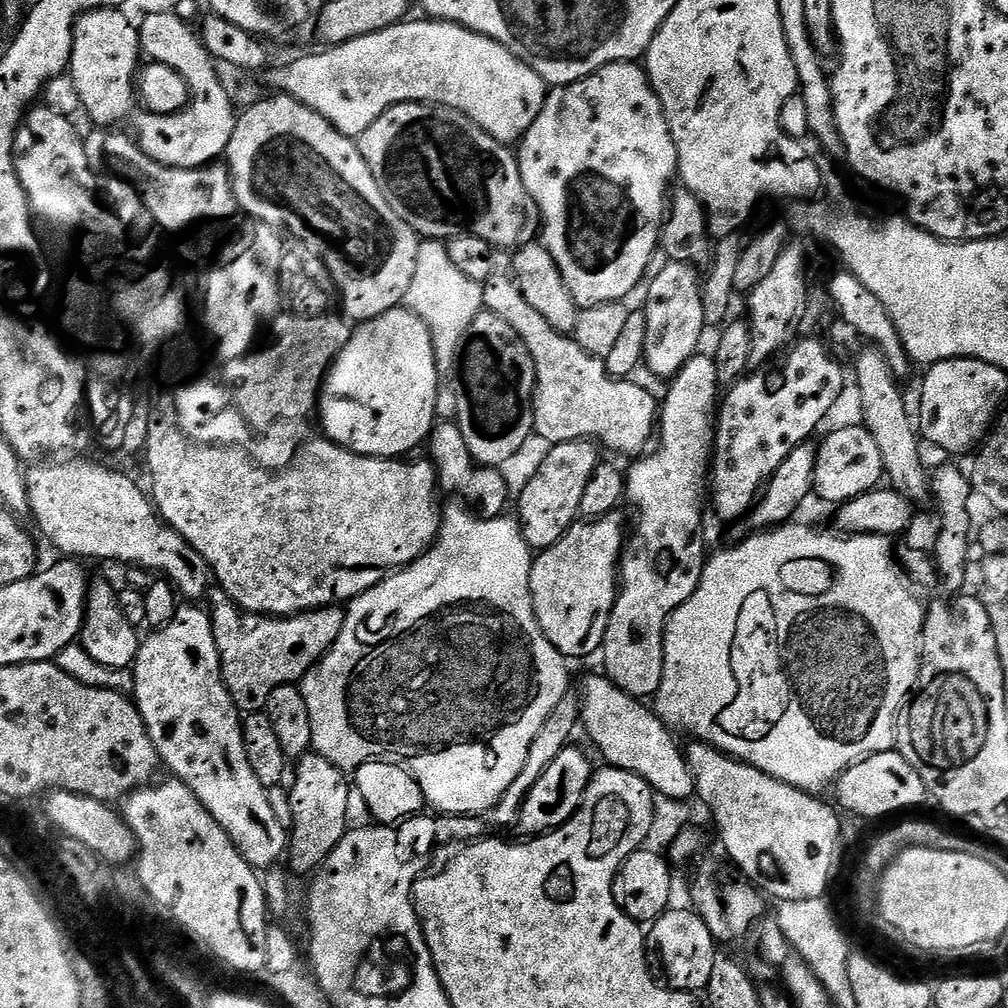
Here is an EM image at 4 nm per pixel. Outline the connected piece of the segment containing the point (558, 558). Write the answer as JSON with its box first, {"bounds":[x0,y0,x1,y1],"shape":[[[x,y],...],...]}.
{"bounds":[530,511,626,658],"shape":[[[619,511],[605,516],[585,519],[569,528],[568,533],[554,546],[543,549],[533,559],[530,574],[530,594],[536,620],[544,636],[559,650],[565,658],[572,656],[592,656],[604,647],[604,631],[610,614],[614,610],[618,591],[618,569],[620,554],[624,550],[626,528]]]}

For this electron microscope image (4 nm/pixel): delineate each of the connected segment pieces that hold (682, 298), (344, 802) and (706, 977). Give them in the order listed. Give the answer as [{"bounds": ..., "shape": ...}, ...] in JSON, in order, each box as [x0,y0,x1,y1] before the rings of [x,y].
[{"bounds":[642,262,706,376],"shape":[[[671,262],[660,274],[647,281],[648,301],[642,305],[647,320],[643,363],[648,364],[656,376],[676,376],[700,348],[706,323],[702,276],[696,272],[699,271],[693,265]]]},{"bounds":[286,754,350,877],"shape":[[[309,754],[295,761],[296,777],[290,783],[289,800],[293,808],[293,826],[290,831],[290,839],[286,849],[286,864],[293,868],[298,875],[307,877],[315,873],[323,864],[324,859],[338,846],[338,842],[349,831],[348,824],[348,788],[350,792],[350,780],[339,768],[335,768],[326,758],[315,754]]]},{"bounds":[646,907,718,994],"shape":[[[669,907],[667,912],[652,921],[646,932],[646,940],[651,951],[652,948],[656,951],[656,956],[664,967],[664,976],[668,979],[665,980],[667,987],[674,992],[700,994],[707,989],[710,982],[714,958],[718,954],[718,942],[695,910],[676,907]]]}]

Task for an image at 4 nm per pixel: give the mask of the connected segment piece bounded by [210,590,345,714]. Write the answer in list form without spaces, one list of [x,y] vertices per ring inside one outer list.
[[[225,592],[211,593],[212,629],[220,655],[220,674],[241,713],[261,711],[270,694],[283,684],[303,681],[323,660],[342,634],[345,609],[340,606],[313,608],[296,616],[257,616],[236,607]]]

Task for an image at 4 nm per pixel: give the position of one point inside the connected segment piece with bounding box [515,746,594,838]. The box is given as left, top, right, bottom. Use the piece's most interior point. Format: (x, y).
(554, 799)

